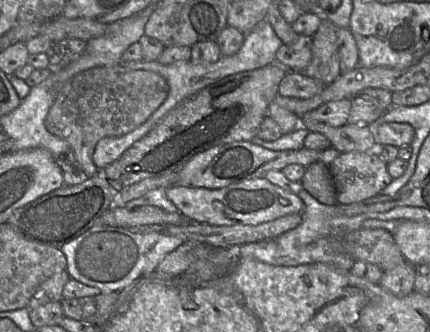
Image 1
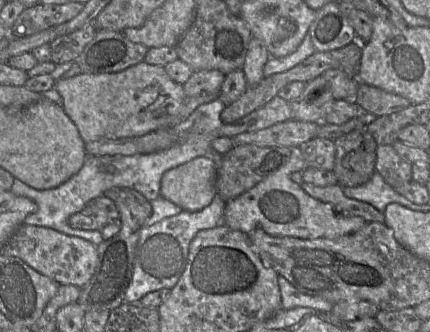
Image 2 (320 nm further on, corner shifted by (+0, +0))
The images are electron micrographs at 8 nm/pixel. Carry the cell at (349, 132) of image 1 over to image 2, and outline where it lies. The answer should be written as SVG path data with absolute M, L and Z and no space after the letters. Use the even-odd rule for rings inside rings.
M378 145L375 169L390 186L412 181L412 164L400 157L391 145Z

